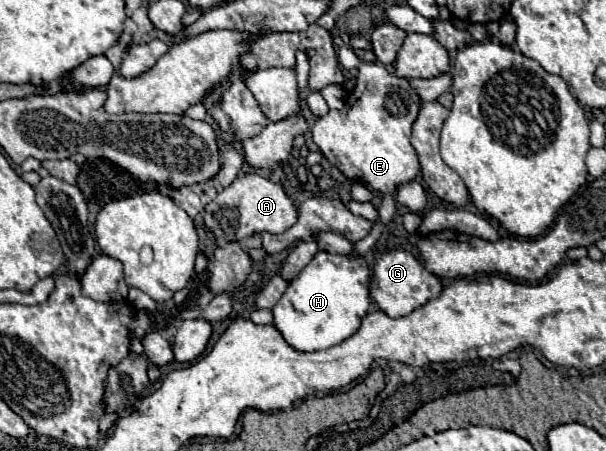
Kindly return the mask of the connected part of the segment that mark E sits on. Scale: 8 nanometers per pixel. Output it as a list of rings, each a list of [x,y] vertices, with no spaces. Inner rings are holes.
[[[333,36],[333,42],[339,47],[339,64],[356,66],[357,85],[349,93],[343,109],[331,109],[325,117],[315,121],[311,129],[313,141],[347,181],[361,183],[369,191],[393,195],[399,185],[413,181],[419,173],[417,153],[411,145],[411,125],[421,101],[407,79],[389,73],[379,63],[359,60],[339,36]]]

